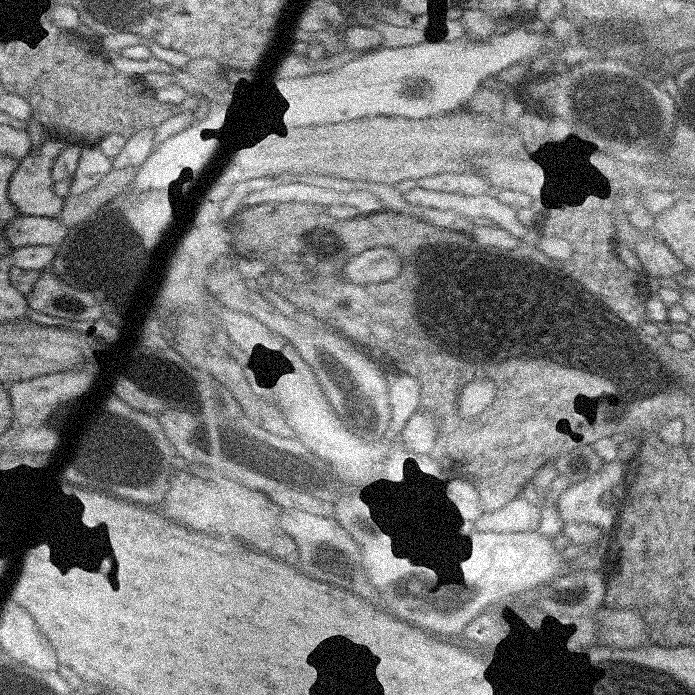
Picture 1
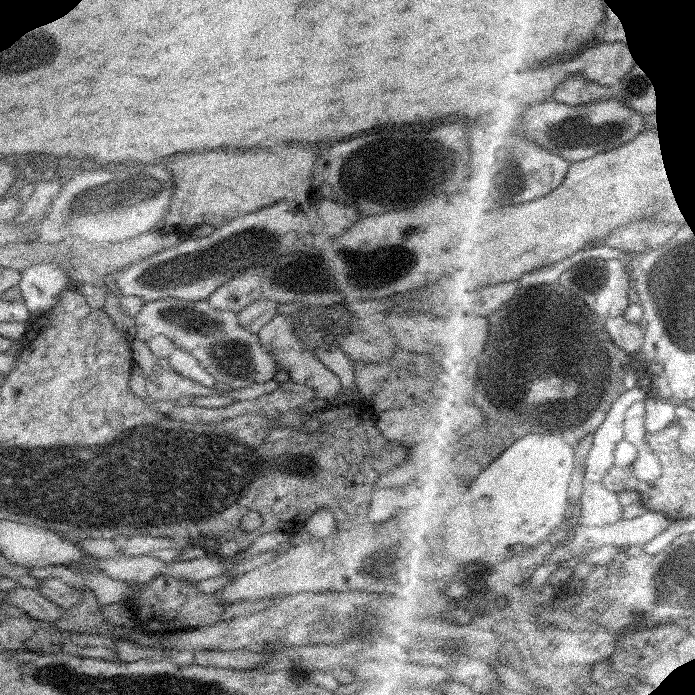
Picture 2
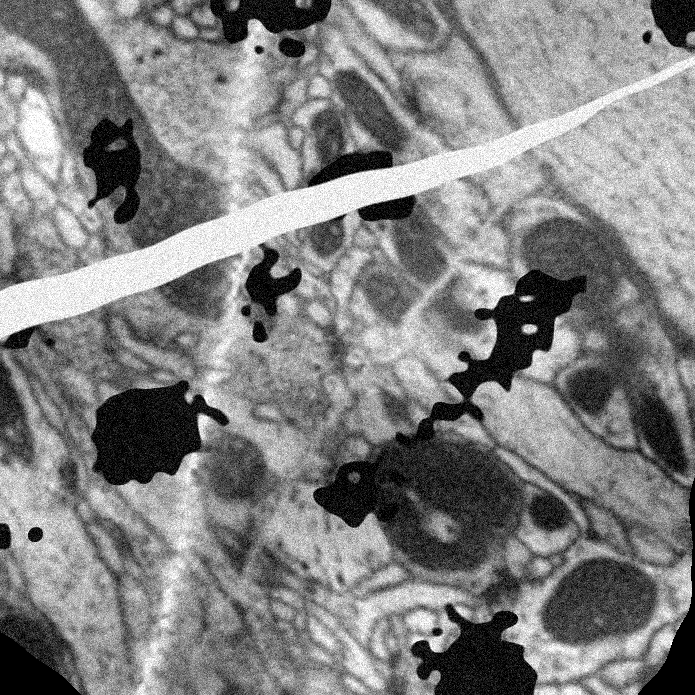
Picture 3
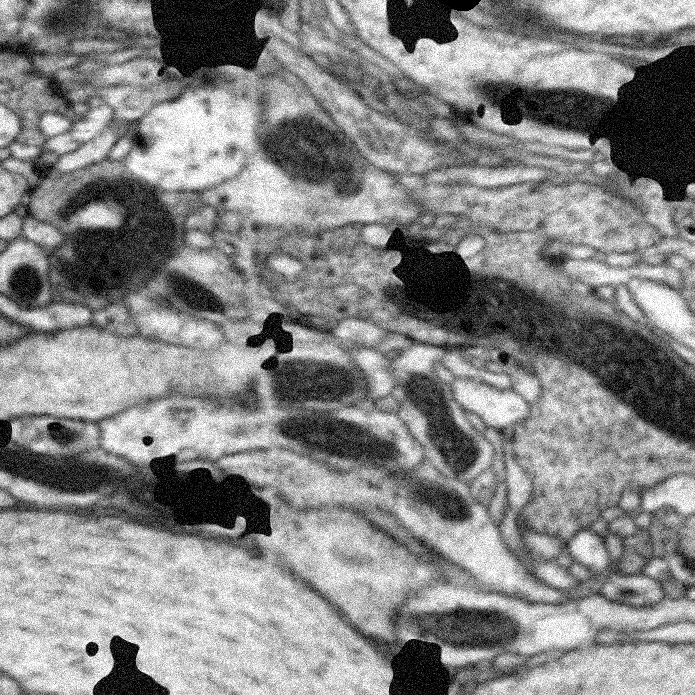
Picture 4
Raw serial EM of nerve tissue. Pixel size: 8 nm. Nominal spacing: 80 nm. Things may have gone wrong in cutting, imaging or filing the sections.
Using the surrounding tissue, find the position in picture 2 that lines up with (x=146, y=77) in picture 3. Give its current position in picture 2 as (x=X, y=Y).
(x=22, y=424)

